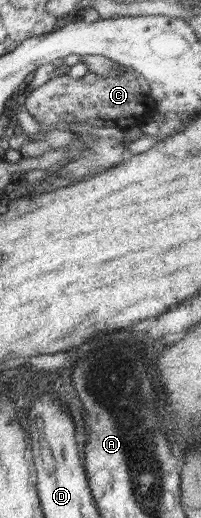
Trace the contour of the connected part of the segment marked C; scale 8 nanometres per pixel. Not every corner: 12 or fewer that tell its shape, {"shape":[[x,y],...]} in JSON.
{"shape":[[55,74],[26,93],[46,132],[76,124],[141,127],[157,112],[147,80]]}

